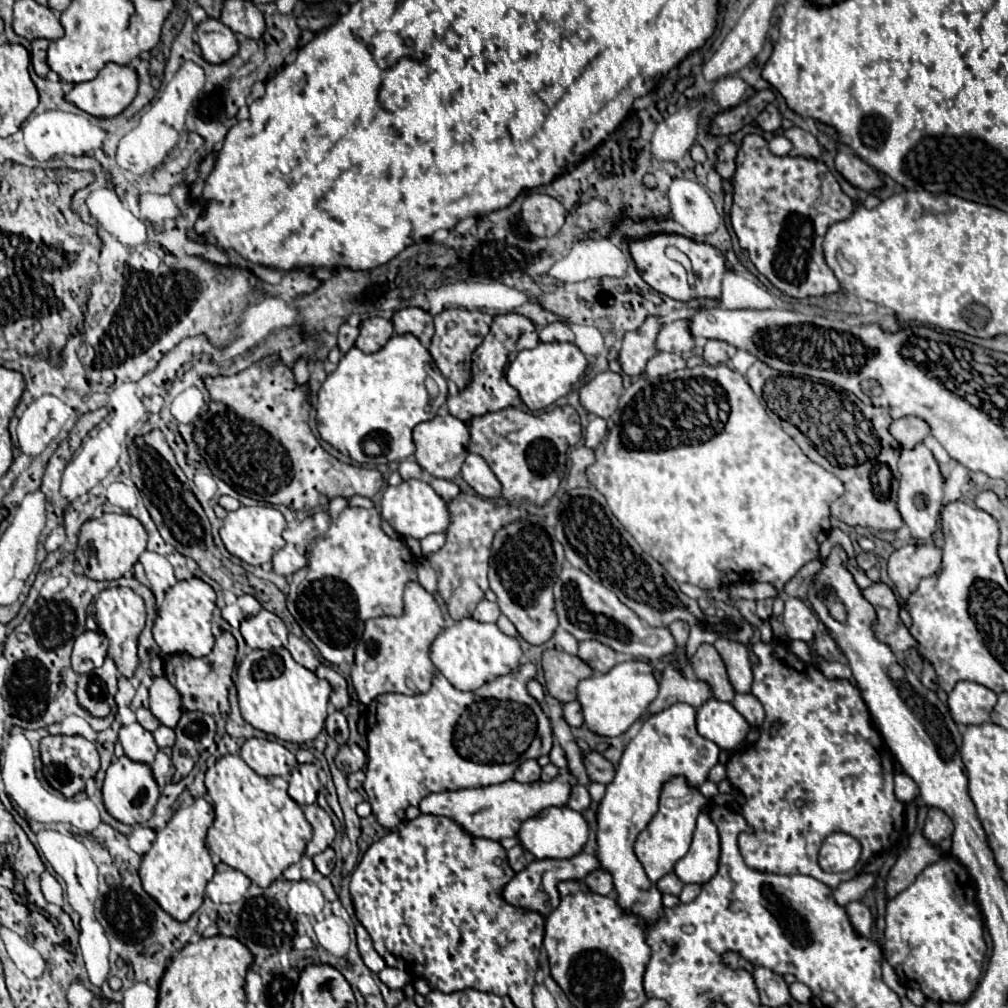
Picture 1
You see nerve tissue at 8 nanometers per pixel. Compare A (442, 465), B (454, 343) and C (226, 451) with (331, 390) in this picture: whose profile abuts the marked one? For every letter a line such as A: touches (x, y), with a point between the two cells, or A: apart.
A: touches (416, 425)
B: touches (436, 363)
C: touches (369, 467)

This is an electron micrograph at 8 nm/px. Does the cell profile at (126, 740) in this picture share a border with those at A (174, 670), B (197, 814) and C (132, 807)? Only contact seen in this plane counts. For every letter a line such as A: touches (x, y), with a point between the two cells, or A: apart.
A: apart
B: apart
C: touches (136, 760)

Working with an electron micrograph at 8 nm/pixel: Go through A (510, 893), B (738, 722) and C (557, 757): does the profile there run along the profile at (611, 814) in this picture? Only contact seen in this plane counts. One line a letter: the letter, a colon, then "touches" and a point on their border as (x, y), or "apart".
A: touches (597, 858)
B: touches (701, 734)
C: apart

